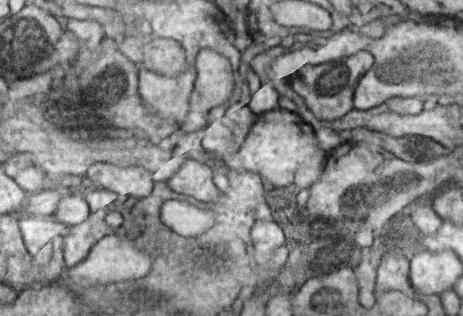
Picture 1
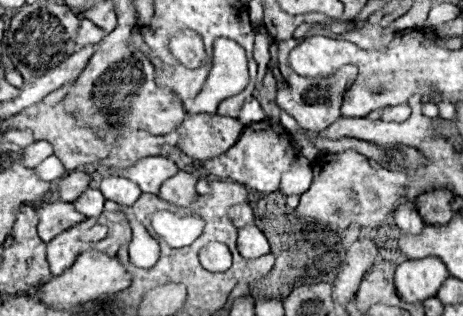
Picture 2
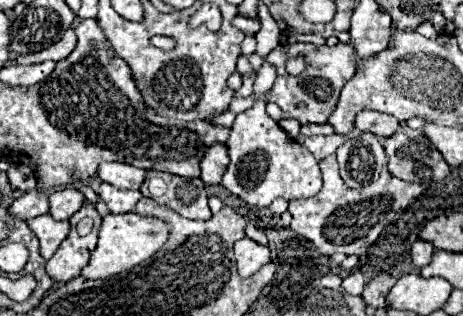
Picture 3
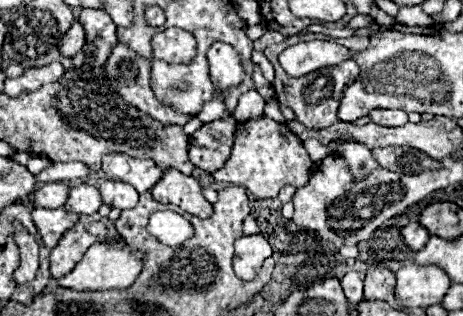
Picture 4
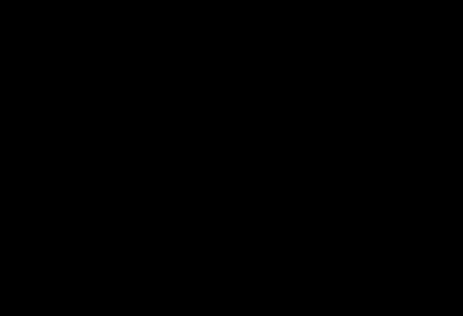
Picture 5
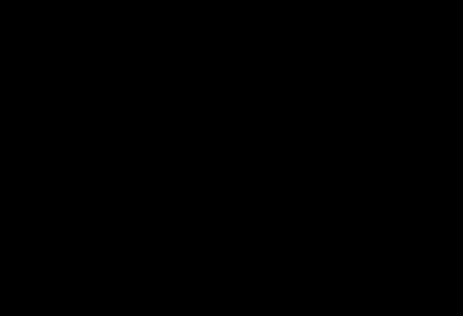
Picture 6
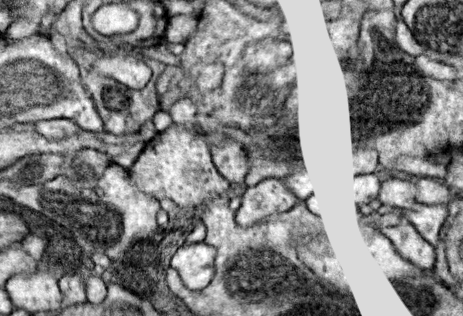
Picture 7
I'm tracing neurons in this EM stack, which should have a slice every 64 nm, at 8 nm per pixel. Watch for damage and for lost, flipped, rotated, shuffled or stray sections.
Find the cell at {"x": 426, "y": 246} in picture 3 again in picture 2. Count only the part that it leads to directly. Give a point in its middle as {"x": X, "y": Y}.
{"x": 407, "y": 218}

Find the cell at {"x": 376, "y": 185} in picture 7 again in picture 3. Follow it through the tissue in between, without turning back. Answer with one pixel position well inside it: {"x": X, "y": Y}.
{"x": 119, "y": 201}

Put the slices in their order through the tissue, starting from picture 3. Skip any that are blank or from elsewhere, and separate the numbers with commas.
3, 7, 4, 1, 2

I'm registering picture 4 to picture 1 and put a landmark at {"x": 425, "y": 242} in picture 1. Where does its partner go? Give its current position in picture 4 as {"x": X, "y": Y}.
{"x": 411, "y": 253}

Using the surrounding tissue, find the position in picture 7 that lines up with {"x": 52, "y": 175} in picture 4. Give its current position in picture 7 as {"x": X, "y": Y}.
{"x": 424, "y": 169}

